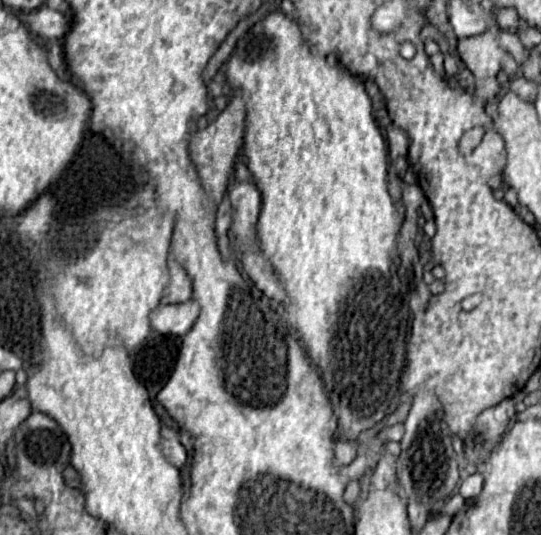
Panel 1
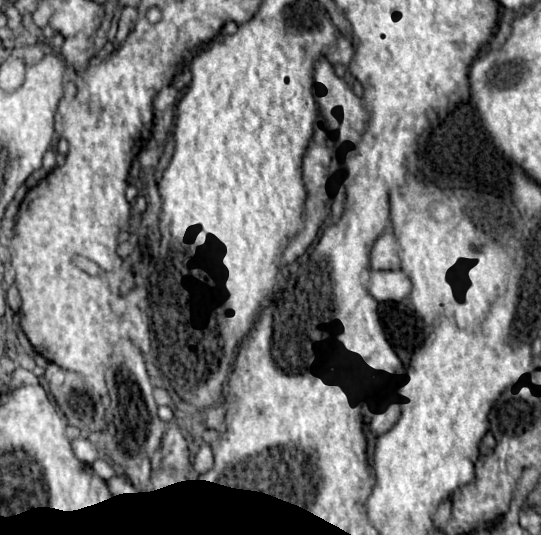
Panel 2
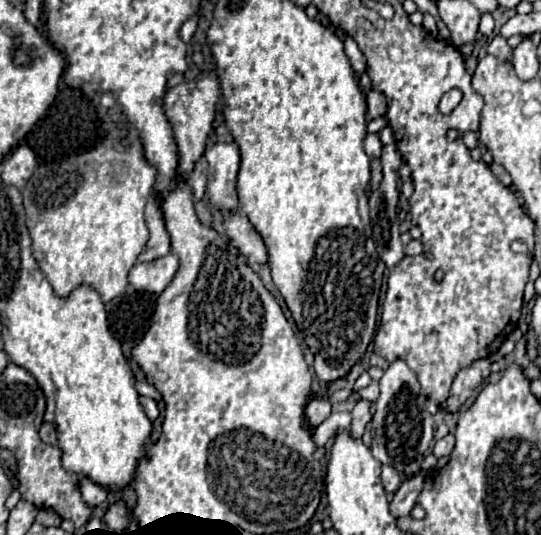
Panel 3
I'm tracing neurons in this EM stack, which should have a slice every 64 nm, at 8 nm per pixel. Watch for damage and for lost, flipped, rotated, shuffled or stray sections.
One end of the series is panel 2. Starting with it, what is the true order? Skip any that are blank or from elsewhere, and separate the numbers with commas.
2, 1, 3

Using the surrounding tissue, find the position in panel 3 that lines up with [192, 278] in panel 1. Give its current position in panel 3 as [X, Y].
[168, 234]

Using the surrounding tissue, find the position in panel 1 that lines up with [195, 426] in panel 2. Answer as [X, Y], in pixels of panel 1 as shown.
[362, 461]

